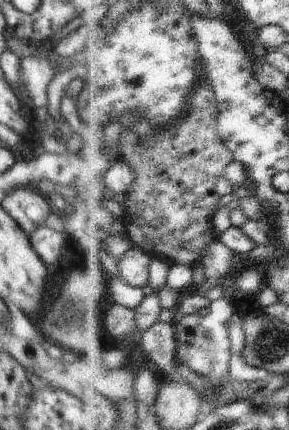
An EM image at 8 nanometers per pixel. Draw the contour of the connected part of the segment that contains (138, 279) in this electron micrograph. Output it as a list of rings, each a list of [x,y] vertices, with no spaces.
[[[134,247],[120,261],[111,265],[121,276],[121,280],[132,287],[148,288],[150,266],[154,258],[142,248]]]

